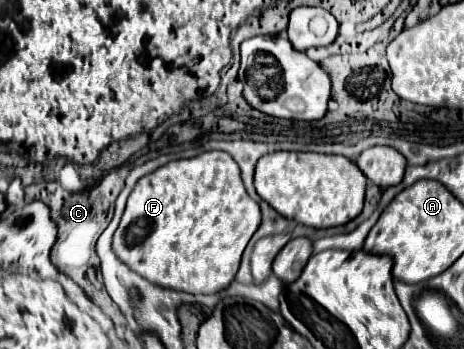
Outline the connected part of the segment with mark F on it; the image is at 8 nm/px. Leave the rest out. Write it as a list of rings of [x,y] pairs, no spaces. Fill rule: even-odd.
[[[210,150],[188,160],[174,160],[142,176],[130,192],[122,220],[114,232],[112,248],[124,264],[146,280],[190,294],[214,294],[234,280],[242,252],[262,222],[260,206],[246,194],[240,168],[228,152]]]

